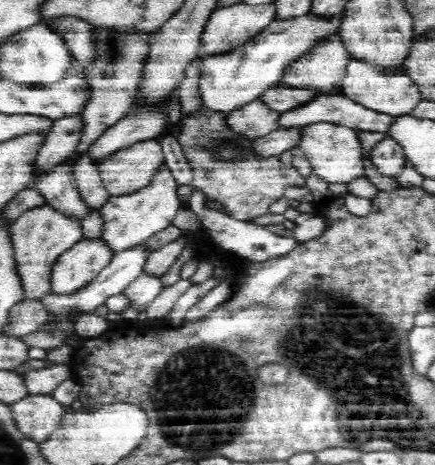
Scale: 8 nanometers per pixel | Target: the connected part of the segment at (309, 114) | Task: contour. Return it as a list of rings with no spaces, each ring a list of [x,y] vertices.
[[[343,93],[327,94],[303,105],[303,107],[280,112],[276,129],[289,126],[307,126],[312,123],[329,122],[351,129],[385,132],[395,116],[373,111],[349,99]]]

